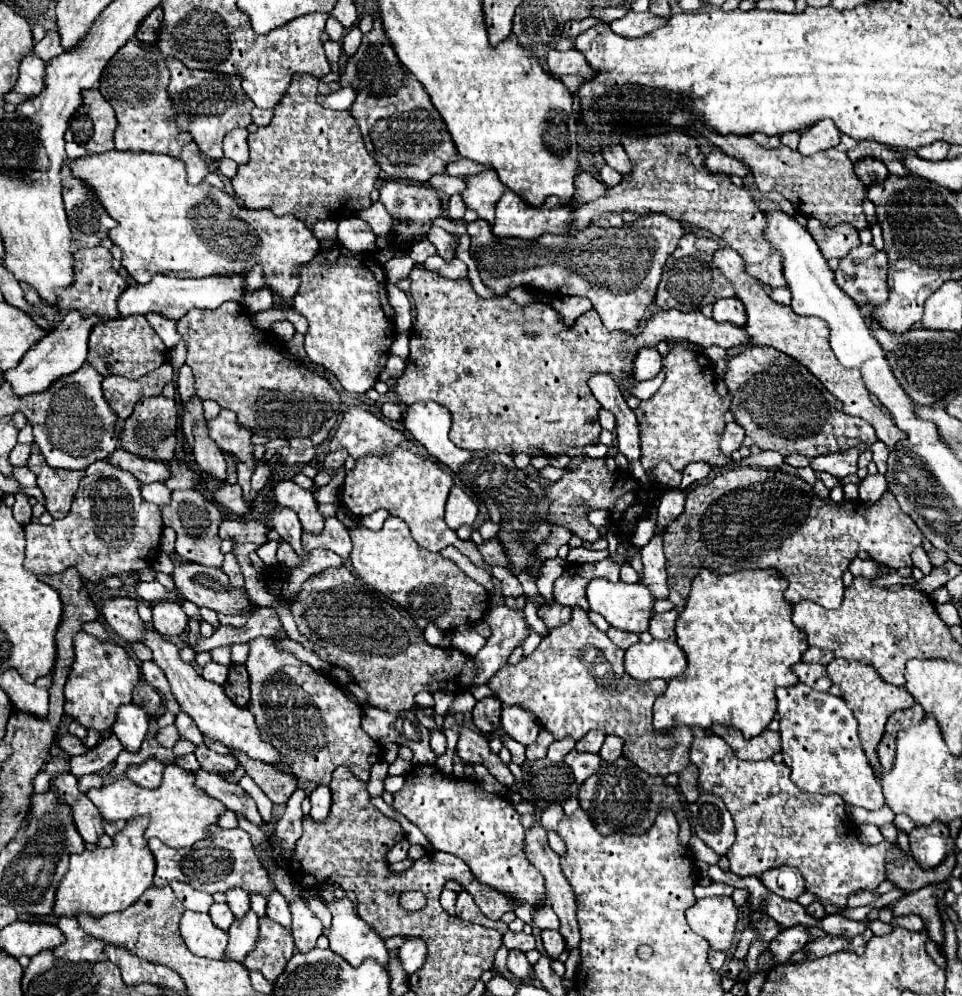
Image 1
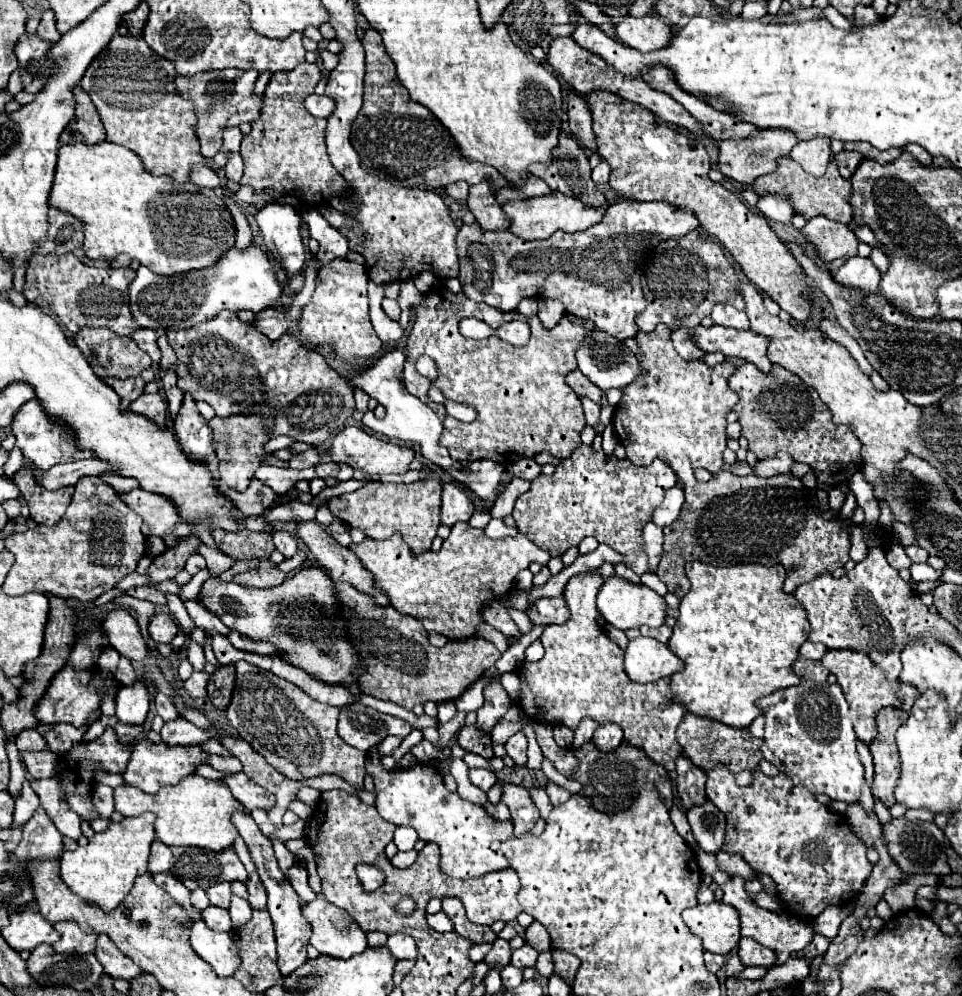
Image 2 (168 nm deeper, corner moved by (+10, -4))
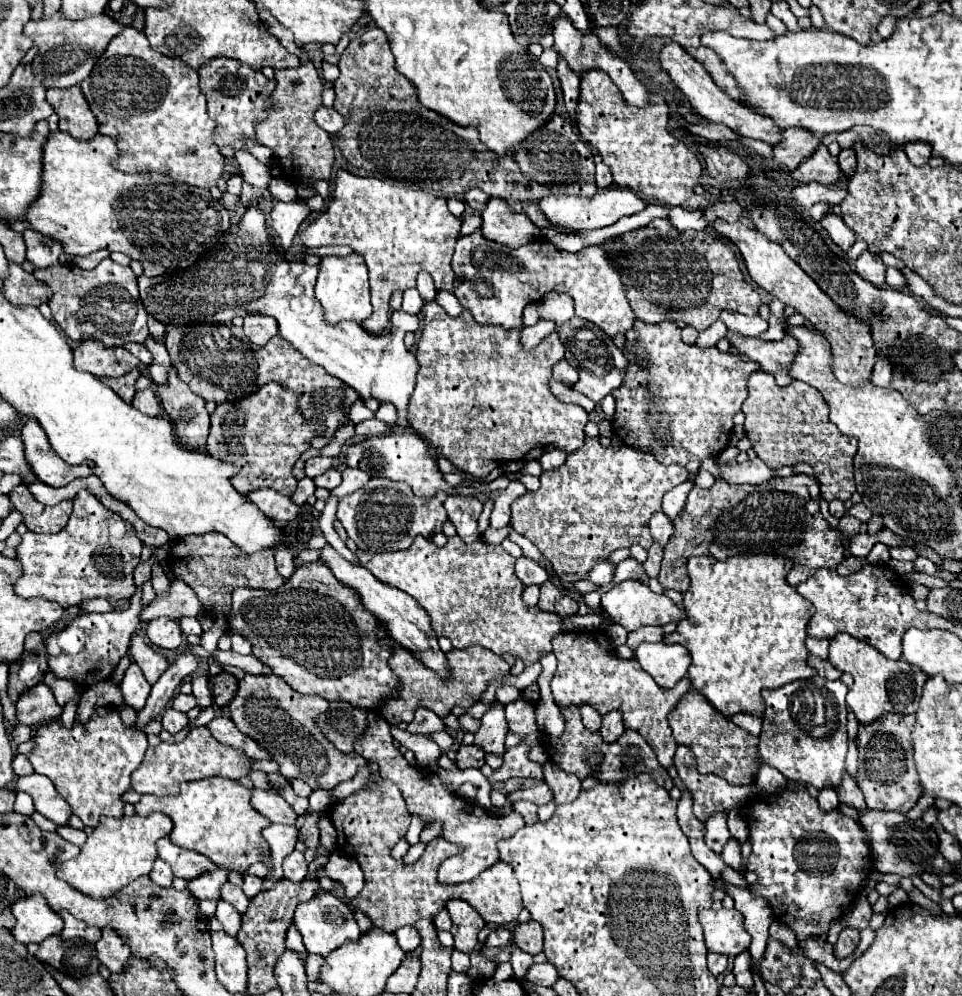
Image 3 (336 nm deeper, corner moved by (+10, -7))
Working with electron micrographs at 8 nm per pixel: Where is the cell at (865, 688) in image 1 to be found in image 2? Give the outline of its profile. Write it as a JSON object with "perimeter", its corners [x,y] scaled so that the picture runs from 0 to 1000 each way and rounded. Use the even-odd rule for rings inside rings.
{"perimeter":[[[860,653],[860,657],[853,661],[853,667],[868,677],[870,687],[874,689],[878,703],[883,705],[885,711],[885,721],[889,723],[889,737],[897,747],[905,747],[912,733],[910,733],[910,717],[920,711],[920,709],[937,709],[939,713],[947,713],[949,705],[953,703],[955,695],[953,691],[949,691],[947,687],[937,687],[937,685],[922,685],[918,675],[907,669],[907,665],[899,659],[895,659],[895,655],[887,655],[887,653]]]}

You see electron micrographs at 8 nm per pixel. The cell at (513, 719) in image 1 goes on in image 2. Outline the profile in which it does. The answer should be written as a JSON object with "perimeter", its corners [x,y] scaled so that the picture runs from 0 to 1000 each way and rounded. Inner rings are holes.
{"perimeter":[[[544,735],[533,737],[527,745],[525,745],[526,757],[528,757],[540,769],[544,769],[548,765],[548,741]]]}

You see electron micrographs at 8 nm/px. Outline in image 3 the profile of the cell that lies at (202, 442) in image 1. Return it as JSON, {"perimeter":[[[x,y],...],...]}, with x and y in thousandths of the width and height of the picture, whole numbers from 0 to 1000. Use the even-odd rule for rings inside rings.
{"perimeter":[[[176,370],[174,387],[163,389],[163,397],[172,415],[178,419],[182,437],[188,447],[196,451],[213,451],[217,437],[217,415],[213,401],[203,397],[194,385],[184,377],[184,370]]]}

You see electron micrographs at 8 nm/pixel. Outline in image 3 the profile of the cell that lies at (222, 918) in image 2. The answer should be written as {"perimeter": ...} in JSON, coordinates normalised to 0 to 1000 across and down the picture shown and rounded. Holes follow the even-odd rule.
{"perimeter":[[[234,905],[226,907],[226,917],[223,919],[232,927],[232,935],[234,937],[238,937],[242,941],[248,937],[248,933],[251,933],[251,919],[248,919],[248,915],[242,909],[238,909]]]}

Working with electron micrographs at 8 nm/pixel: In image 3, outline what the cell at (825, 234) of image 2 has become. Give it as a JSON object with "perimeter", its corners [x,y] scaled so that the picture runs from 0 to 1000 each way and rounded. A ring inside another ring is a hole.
{"perimeter":[[[860,214],[860,216],[853,220],[853,226],[862,232],[864,240],[866,240],[876,252],[880,252],[880,250],[889,244],[889,234],[876,224],[876,220],[874,220],[870,214]]]}

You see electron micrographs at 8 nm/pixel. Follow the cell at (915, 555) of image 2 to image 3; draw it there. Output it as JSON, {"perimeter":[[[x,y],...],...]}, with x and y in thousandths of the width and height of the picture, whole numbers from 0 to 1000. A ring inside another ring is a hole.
{"perimeter":[[[943,547],[924,549],[924,557],[926,557],[926,561],[937,561],[937,563],[951,563],[953,561],[953,555]]]}

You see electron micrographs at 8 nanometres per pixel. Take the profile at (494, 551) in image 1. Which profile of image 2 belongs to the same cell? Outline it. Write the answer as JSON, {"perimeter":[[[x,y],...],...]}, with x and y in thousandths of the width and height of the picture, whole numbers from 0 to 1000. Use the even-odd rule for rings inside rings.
{"perimeter":[[[485,524],[471,528],[456,554],[446,552],[429,558],[415,534],[402,542],[379,540],[375,546],[363,546],[363,552],[369,554],[379,572],[386,574],[390,590],[404,600],[404,606],[413,614],[438,622],[444,635],[456,635],[467,643],[494,639],[496,629],[502,624],[502,606],[531,592],[540,572],[548,570],[552,564],[569,568],[573,560],[571,552],[560,550],[544,534],[512,542]]]}

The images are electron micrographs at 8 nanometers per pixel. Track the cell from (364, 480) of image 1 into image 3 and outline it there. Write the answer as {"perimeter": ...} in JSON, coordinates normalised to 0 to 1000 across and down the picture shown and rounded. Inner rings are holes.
{"perimeter":[[[386,479],[373,493],[357,499],[350,509],[350,521],[357,525],[361,537],[375,553],[421,553],[433,537],[448,541],[460,531],[465,515],[456,499],[438,501],[423,485],[413,485],[400,479]]]}

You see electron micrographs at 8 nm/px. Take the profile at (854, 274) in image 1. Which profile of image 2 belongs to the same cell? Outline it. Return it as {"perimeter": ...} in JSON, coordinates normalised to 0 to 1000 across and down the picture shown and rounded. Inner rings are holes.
{"perimeter":[[[887,257],[870,273],[866,273],[866,281],[878,289],[895,291],[897,295],[910,295],[914,291],[916,273],[905,265],[903,259]]]}

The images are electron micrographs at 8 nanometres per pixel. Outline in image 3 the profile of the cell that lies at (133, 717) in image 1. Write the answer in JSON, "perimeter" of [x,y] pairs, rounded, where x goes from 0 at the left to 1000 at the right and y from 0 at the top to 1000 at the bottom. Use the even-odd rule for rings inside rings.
{"perimeter":[[[136,666],[134,672],[130,674],[130,680],[126,684],[126,694],[128,694],[128,700],[130,700],[130,708],[138,710],[140,714],[151,710],[157,688],[147,678],[147,672],[142,670],[142,666]]]}

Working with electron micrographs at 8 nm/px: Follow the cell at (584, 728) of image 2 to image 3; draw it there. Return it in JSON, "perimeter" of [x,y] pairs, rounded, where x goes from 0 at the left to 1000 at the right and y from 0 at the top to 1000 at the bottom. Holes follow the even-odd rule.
{"perimeter":[[[604,708],[604,720],[608,730],[612,730],[612,734],[623,734],[625,730],[625,718],[614,710],[614,708]]]}

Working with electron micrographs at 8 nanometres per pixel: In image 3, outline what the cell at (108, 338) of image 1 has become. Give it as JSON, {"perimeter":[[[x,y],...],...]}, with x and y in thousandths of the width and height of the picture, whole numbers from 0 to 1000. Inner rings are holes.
{"perimeter":[[[86,342],[76,352],[76,368],[99,379],[124,379],[144,368],[142,358],[128,348],[109,348],[101,342]]]}

